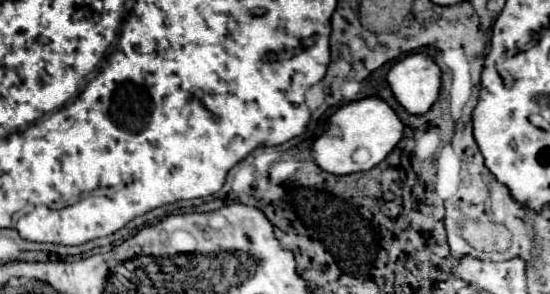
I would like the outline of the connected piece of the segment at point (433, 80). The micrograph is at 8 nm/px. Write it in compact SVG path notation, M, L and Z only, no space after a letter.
M413 53L397 61L389 73L387 83L399 101L411 115L423 115L439 97L441 71L437 63L421 53Z

